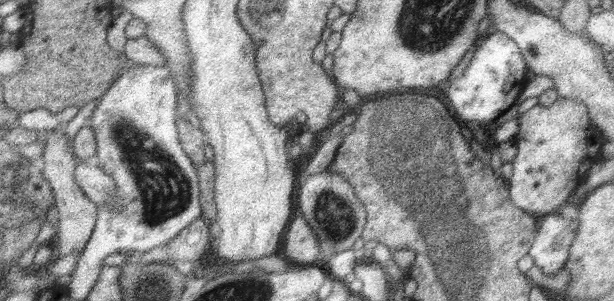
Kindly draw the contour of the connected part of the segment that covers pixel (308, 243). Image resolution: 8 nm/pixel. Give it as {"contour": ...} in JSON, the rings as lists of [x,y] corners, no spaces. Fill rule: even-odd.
{"contour":[[[296,214],[296,218],[290,220],[288,230],[284,234],[284,248],[282,254],[286,260],[290,260],[294,266],[310,266],[318,264],[320,260],[320,244],[314,234],[314,230],[308,226],[302,214]]]}

